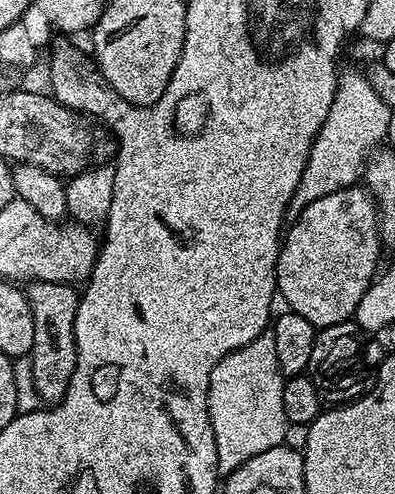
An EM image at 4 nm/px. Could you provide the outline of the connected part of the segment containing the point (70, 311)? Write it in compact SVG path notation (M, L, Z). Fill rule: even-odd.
M34 280L28 285L27 295L31 302L31 318L35 318L35 342L27 358L31 362L31 374L35 377L35 390L39 390L39 398L52 406L65 397L67 386L75 374L75 314L79 292L68 284Z

